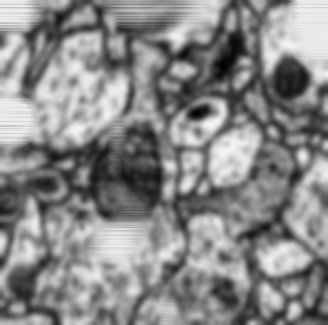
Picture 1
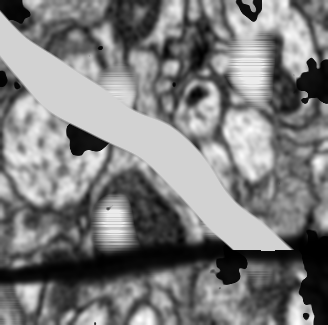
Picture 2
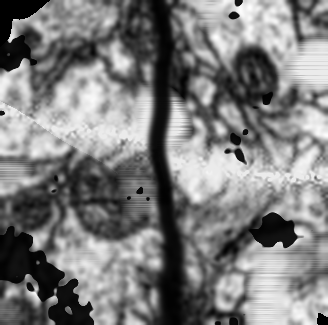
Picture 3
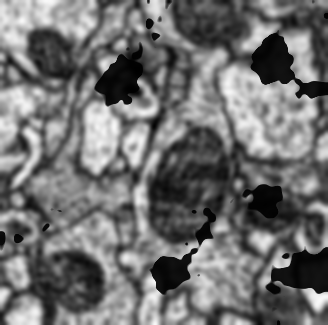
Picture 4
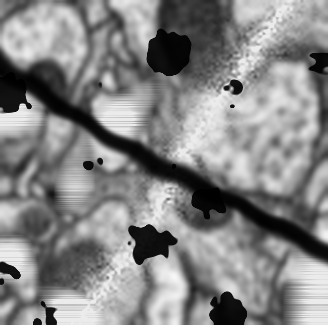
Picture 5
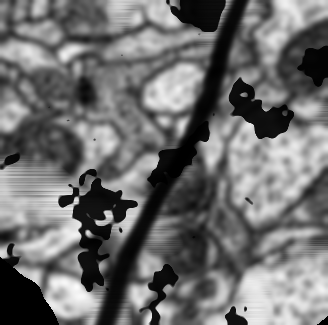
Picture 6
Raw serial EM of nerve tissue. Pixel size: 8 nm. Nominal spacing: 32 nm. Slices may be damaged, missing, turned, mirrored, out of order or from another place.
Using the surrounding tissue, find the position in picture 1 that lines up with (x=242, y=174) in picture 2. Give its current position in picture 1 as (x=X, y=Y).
(x=208, y=174)

